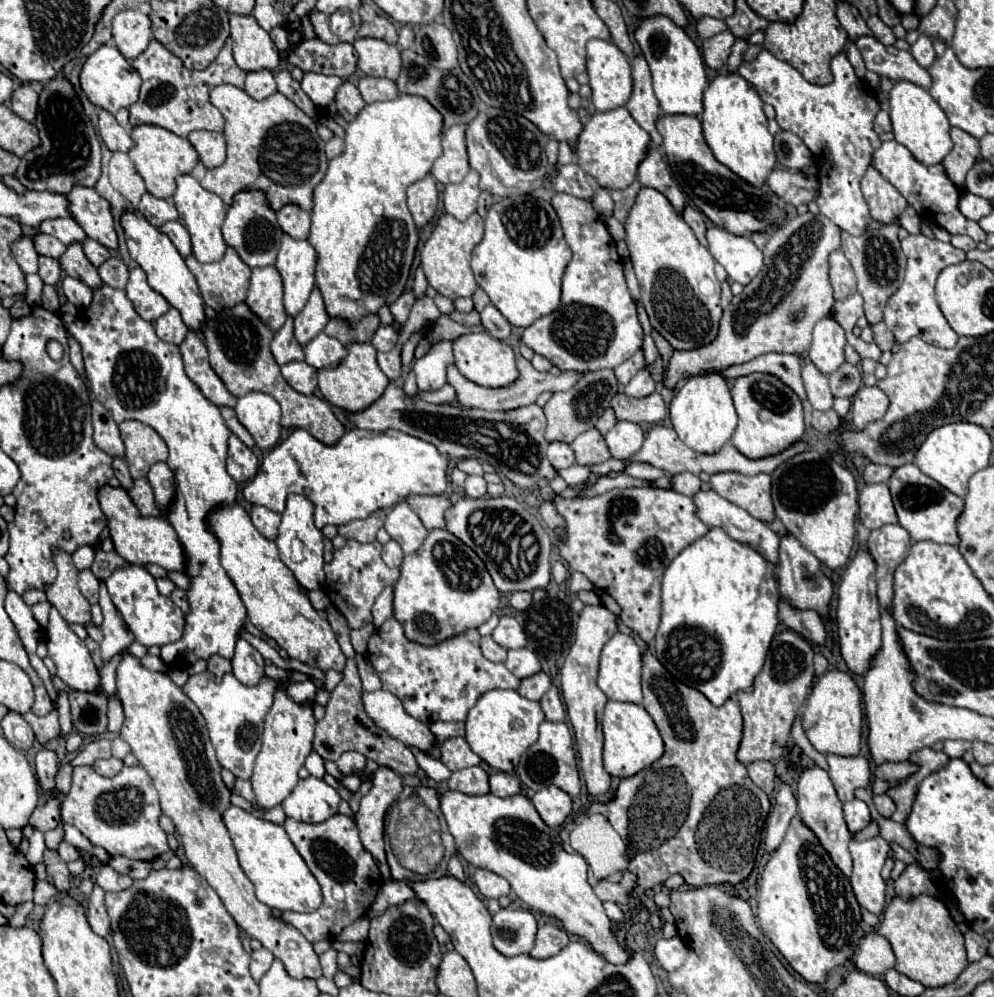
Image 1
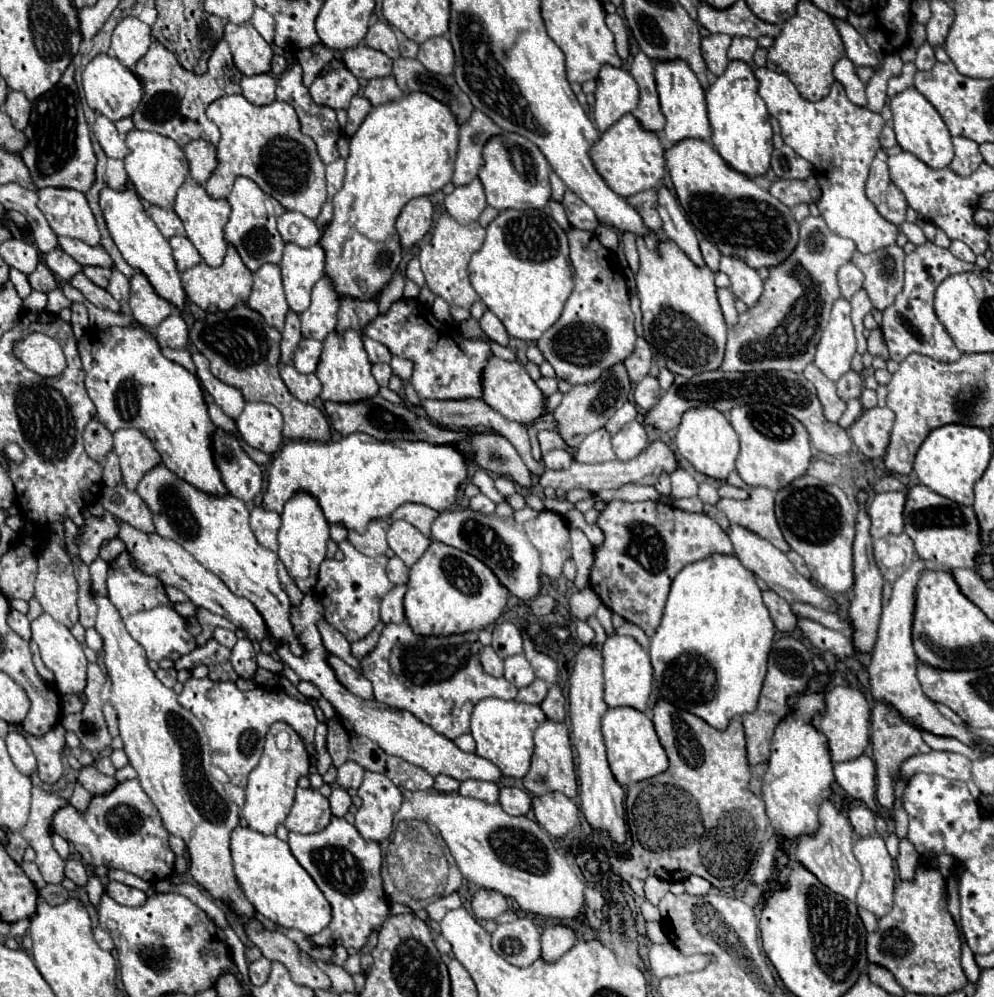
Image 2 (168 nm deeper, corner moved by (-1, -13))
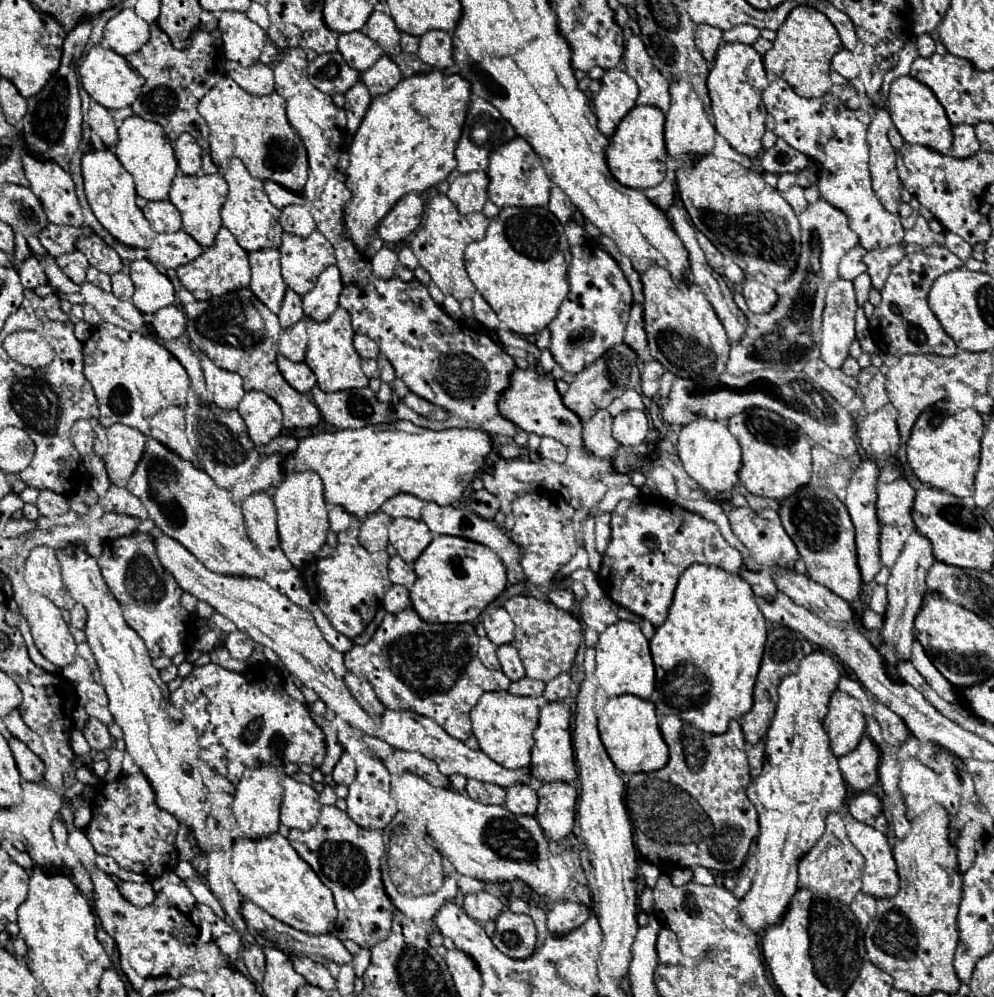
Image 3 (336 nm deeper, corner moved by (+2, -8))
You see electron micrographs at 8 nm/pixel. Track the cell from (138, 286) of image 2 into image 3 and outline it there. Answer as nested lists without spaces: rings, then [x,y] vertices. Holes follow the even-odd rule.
[[[135,260],[129,264],[127,274],[135,284],[133,304],[143,314],[155,314],[159,308],[165,308],[175,302],[175,290],[171,280],[157,270],[151,260]]]

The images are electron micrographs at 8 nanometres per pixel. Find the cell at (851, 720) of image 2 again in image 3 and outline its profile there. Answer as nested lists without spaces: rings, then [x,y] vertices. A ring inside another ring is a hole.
[[[839,690],[831,694],[829,714],[823,722],[825,732],[831,740],[831,750],[835,756],[849,754],[863,738],[865,724],[859,710],[859,702]]]

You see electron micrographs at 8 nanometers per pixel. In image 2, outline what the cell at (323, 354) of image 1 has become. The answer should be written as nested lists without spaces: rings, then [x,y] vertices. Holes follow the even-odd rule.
[[[302,339],[296,355],[294,355],[294,367],[300,373],[316,373],[316,367],[320,363],[320,355],[322,355],[322,343],[316,339]]]

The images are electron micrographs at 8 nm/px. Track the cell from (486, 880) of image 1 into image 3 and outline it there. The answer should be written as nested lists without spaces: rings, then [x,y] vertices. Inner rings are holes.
[[[481,890],[477,894],[467,894],[465,896],[465,904],[463,904],[463,910],[477,922],[485,922],[489,918],[495,918],[501,910],[503,910],[503,902],[487,892],[487,890]]]

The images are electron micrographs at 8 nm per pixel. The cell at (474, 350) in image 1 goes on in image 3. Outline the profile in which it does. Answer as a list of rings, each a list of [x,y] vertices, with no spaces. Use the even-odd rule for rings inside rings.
[[[513,370],[513,378],[509,378],[509,390],[505,390],[505,394],[501,394],[501,402],[499,402],[499,412],[501,416],[505,416],[507,420],[511,420],[519,430],[527,432],[527,434],[537,434],[537,436],[549,436],[559,440],[565,446],[571,446],[577,452],[585,452],[583,450],[583,438],[581,438],[581,420],[565,408],[565,404],[561,402],[561,396],[557,394],[555,388],[555,380],[545,374],[539,376],[533,370]]]

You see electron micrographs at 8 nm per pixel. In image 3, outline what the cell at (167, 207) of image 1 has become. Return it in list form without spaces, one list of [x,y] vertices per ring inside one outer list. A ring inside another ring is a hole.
[[[169,200],[149,202],[143,208],[143,214],[155,232],[175,232],[181,228],[179,210]]]

